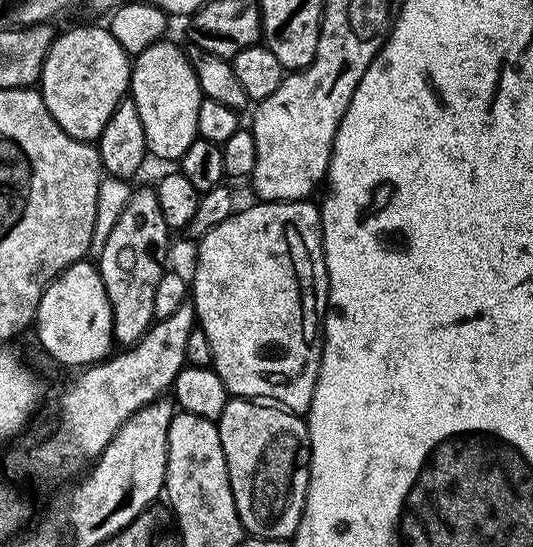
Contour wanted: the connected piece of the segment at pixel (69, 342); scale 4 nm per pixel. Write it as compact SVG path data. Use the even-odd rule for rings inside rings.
M89 259L77 260L68 266L50 284L40 298L36 329L42 348L54 360L62 364L89 366L111 355L115 347L112 306L102 285L97 267Z

